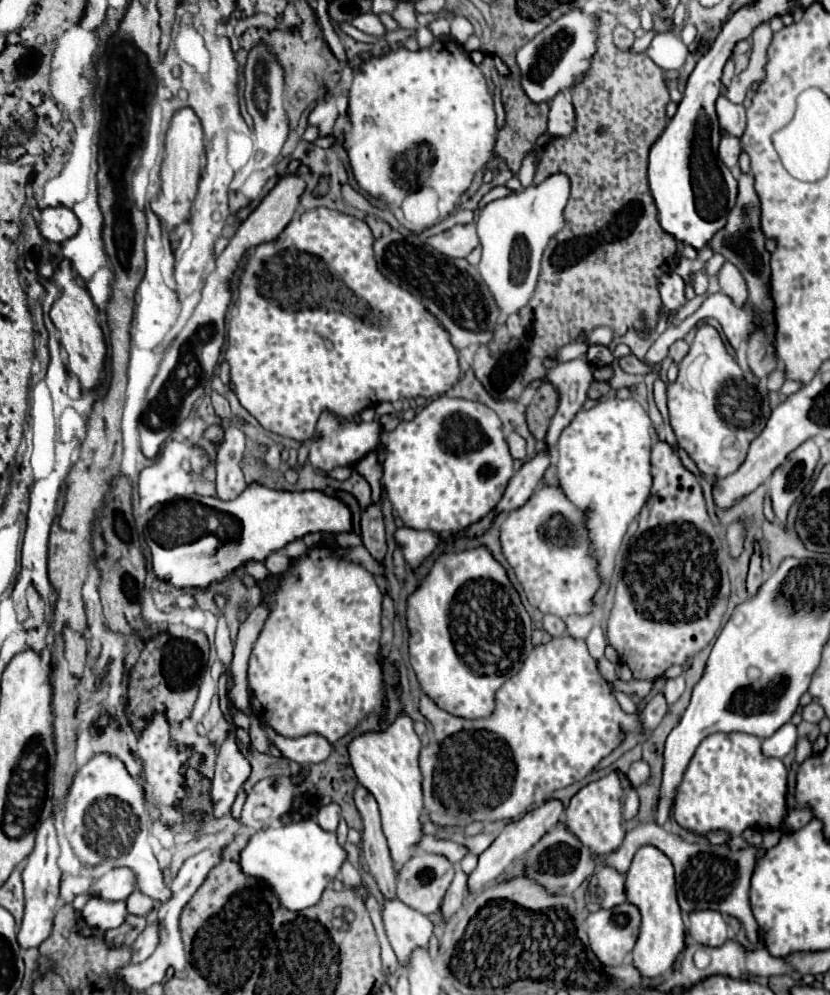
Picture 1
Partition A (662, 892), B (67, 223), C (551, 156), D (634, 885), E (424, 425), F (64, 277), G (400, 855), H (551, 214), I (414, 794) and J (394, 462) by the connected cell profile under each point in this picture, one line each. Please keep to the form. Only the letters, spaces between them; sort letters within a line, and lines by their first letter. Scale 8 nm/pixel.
A D
B
C
E J
F
G I
H

